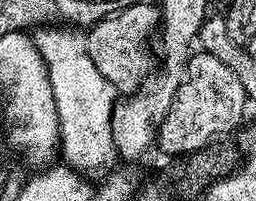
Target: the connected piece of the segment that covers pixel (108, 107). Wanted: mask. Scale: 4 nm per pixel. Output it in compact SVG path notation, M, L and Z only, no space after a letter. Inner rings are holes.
M44 25L35 32L36 48L48 66L50 89L54 89L54 105L60 122L62 157L73 171L103 172L111 159L117 158L112 132L112 114L118 102L118 92L88 56L88 37L83 30L67 25Z

